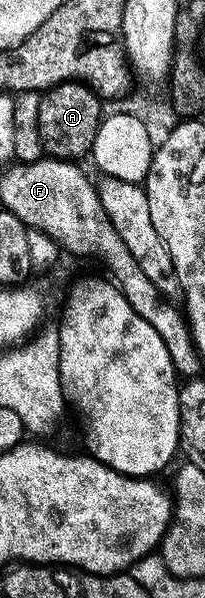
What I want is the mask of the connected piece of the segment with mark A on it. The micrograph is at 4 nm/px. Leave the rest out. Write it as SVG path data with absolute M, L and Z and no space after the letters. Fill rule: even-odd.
M79 81L63 83L43 92L40 110L40 128L44 150L51 158L65 161L80 161L91 152L94 141L100 132L100 124L106 118L105 104L101 96L87 83Z

